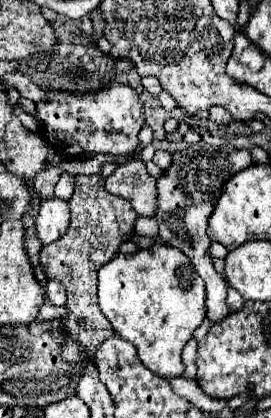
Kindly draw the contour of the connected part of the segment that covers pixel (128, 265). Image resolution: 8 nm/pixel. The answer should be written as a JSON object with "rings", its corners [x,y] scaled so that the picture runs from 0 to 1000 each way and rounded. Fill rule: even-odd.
{"rings":[[[576,581],[554,596],[517,596],[502,610],[435,605],[406,629],[362,648],[362,730],[406,768],[413,787],[509,840],[517,864],[583,902],[642,907],[686,902],[679,868],[664,859],[672,830],[716,806],[716,792],[760,763],[760,691],[745,663],[708,639],[701,620],[627,586]]]}

